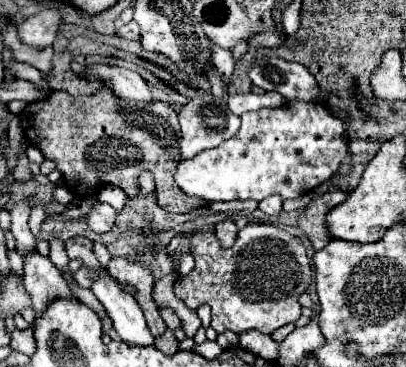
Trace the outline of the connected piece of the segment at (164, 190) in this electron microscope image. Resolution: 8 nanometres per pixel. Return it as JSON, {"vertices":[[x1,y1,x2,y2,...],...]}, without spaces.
{"vertices":[[101,87,101,91,93,97,71,97,65,91,53,91,45,99,29,103,19,113,19,121,21,121,27,141,33,147,41,149,45,159,51,159,57,163,57,169,65,175,65,185,75,199,87,199,87,195,93,195,95,191,99,191,103,185,109,185,109,183,121,187,127,195,133,197,135,193,139,193,139,187,137,187,139,173,143,169,149,169,155,175,155,183,157,183,155,193,159,199,159,207,163,207,165,211,189,213,205,205,203,199,183,195,183,191,179,191,177,183,173,181,175,167,181,161,177,157,179,155,177,151,179,121,177,121,177,113,167,103,123,101,123,99,117,99,107,87]]}

